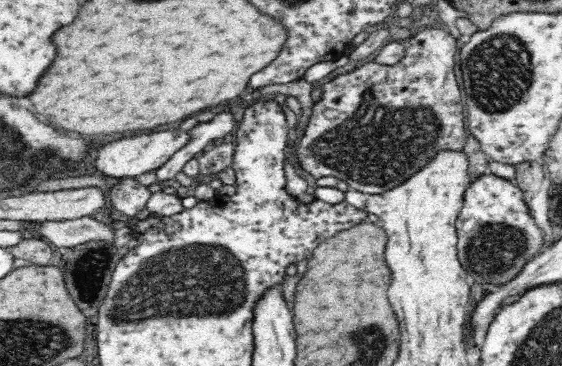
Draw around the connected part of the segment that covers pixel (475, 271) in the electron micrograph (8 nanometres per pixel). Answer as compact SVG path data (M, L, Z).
M487 173L468 187L457 220L459 260L476 283L504 286L545 249L545 231L535 223L524 191Z

